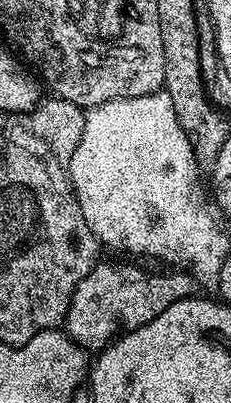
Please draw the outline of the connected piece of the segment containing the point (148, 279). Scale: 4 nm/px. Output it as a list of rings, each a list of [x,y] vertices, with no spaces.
[[[98,262],[79,282],[65,315],[64,331],[78,346],[104,346],[122,332],[138,328],[151,318],[163,314],[167,306],[188,296],[196,296],[199,285],[194,276],[184,270],[165,270],[162,276],[148,276],[133,264]]]

